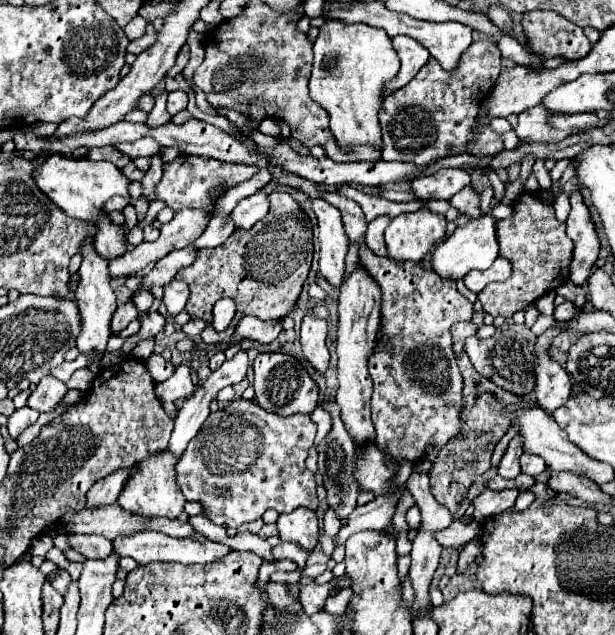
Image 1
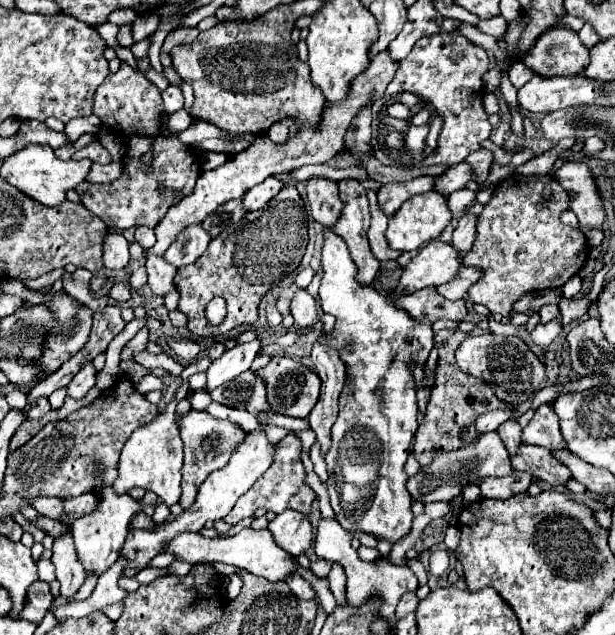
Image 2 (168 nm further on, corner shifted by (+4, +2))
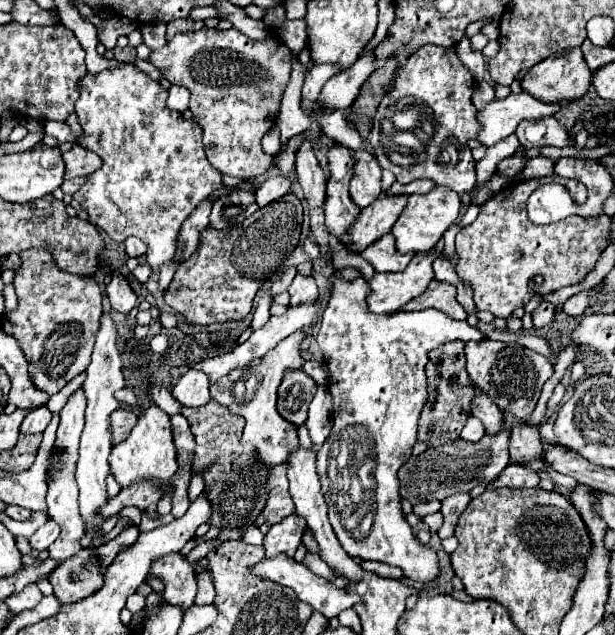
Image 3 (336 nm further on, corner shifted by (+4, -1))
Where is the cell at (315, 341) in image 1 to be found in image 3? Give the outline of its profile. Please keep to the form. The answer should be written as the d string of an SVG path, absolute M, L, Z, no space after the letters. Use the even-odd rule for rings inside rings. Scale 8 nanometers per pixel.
M297 274L289 286L289 294L291 294L291 306L313 304L315 296L317 296L317 284L313 278L305 278L305 276Z

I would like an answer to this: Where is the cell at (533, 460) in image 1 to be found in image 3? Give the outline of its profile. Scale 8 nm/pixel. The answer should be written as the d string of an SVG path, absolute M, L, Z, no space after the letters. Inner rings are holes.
M475 388L475 394L479 394L479 400L475 400L475 408L473 408L473 416L477 416L483 426L485 426L485 432L487 434L497 434L503 430L503 412L493 404L493 400L479 392L479 388Z

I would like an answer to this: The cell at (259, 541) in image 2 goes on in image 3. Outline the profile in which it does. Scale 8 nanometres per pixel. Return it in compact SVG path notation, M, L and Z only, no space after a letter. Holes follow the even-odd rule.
M277 554L275 558L263 558L261 562L253 564L253 566L249 568L249 572L251 572L253 576L257 576L257 578L271 580L271 582L277 582L277 584L281 584L281 586L287 586L287 588L295 590L295 594L299 596L299 600L311 604L313 610L325 614L327 618L333 618L333 616L337 616L339 612L343 612L343 610L347 610L347 608L351 608L353 604L359 602L359 596L335 588L329 580L313 574L307 566L303 566L301 562L297 562L297 560L293 560L293 558L285 556L285 554Z

